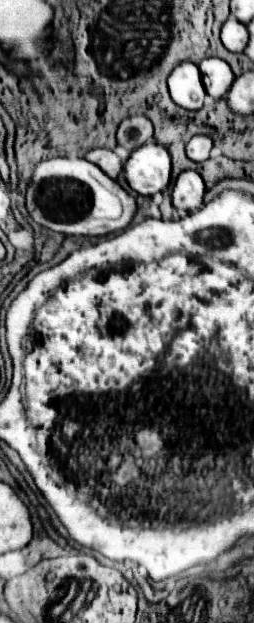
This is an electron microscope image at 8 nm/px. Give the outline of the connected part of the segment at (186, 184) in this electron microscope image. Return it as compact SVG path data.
M186 170L178 176L172 192L172 206L176 210L196 210L202 208L202 198L204 198L206 186L204 180L198 172Z

